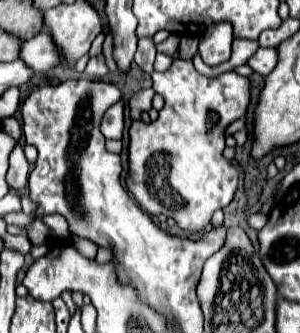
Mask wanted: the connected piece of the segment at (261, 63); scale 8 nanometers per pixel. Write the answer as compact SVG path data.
M260 48L248 62L246 62L254 72L266 76L272 66L276 64L276 48Z

